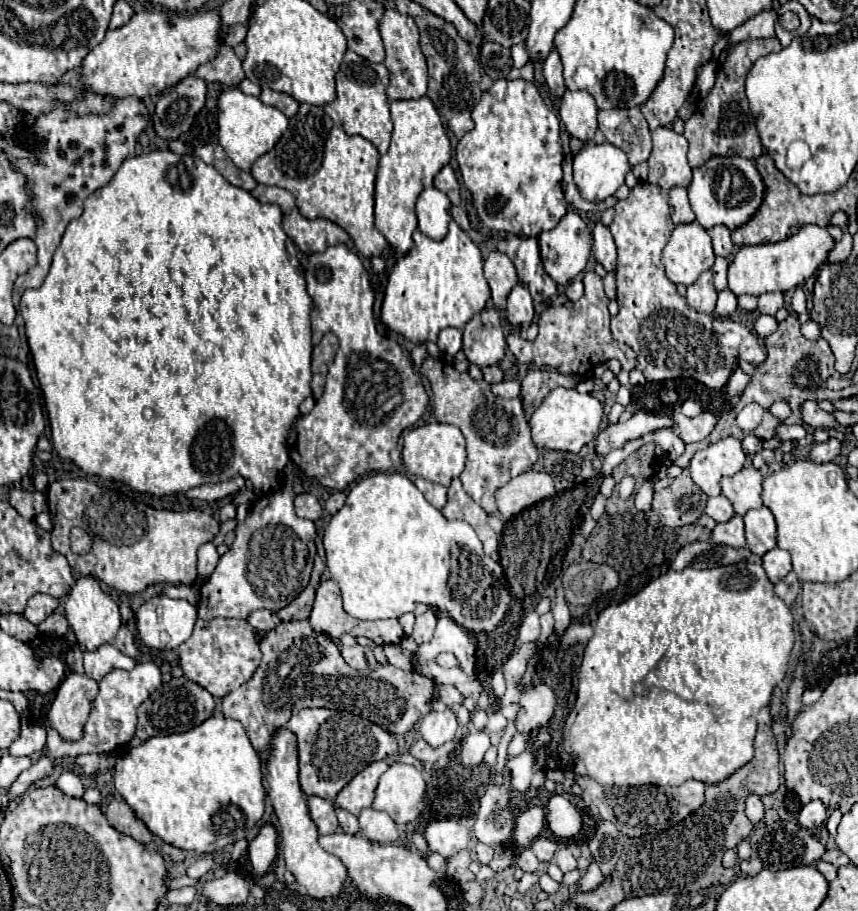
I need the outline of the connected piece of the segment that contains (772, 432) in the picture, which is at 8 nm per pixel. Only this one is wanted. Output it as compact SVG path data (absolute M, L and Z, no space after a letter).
M766 416L766 420L752 432L756 438L762 438L762 440L766 440L766 438L772 438L772 436L776 436L776 428L780 426L782 422L778 420L778 418L774 418L774 416Z

